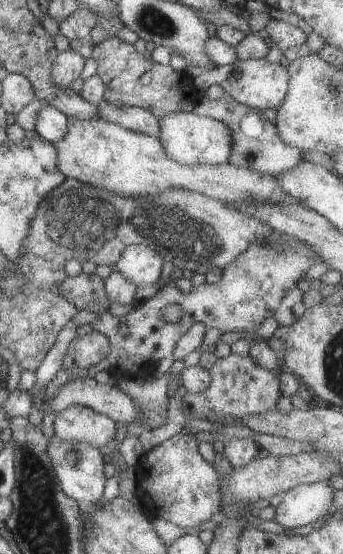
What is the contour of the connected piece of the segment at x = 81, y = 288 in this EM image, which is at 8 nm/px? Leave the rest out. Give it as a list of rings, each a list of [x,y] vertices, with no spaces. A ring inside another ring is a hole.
[[[94,273],[65,277],[60,282],[58,290],[78,311],[101,314],[108,310],[109,300],[103,287],[103,280]]]

